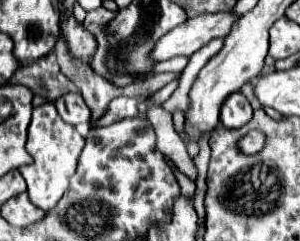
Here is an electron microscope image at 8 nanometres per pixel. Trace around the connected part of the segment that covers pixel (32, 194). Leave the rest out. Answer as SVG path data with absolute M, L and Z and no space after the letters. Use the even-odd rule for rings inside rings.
M43 103L41 107L33 109L33 119L29 125L29 139L27 139L27 153L33 157L31 165L19 167L23 179L27 181L27 193L31 203L43 211L51 211L63 193L69 189L69 179L77 169L77 159L85 147L85 139L77 133L73 125L67 125L53 103Z

